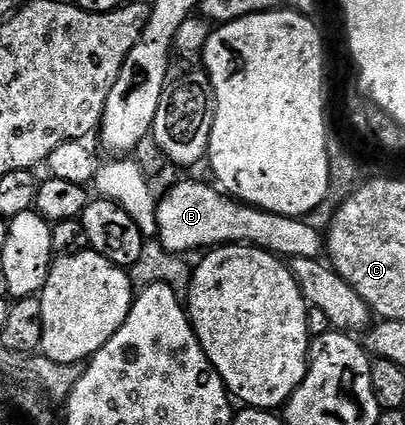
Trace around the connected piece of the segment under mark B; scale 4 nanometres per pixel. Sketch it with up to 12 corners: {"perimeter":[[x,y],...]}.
{"perimeter":[[181,182],[157,203],[167,252],[258,246],[282,260],[321,258],[308,221]]}

